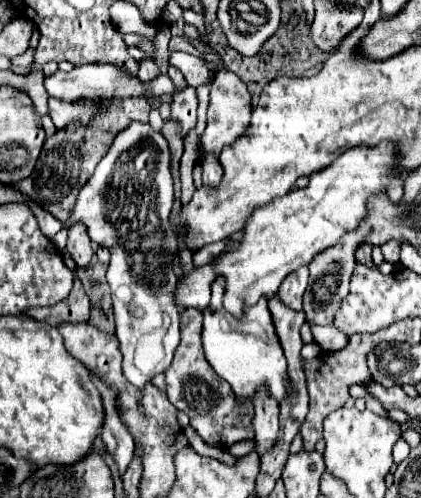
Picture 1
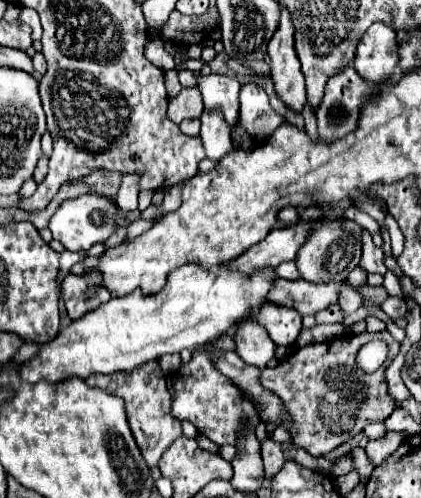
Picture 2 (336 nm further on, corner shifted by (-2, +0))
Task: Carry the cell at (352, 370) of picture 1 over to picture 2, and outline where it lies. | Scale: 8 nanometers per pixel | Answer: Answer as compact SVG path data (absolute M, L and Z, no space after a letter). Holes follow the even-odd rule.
M379 331L375 335L341 335L325 343L311 343L291 353L281 361L279 367L263 369L261 385L279 395L291 413L293 425L289 433L293 443L307 449L311 455L321 457L361 433L365 425L383 421L391 415L395 407L387 393L385 369L397 357L399 347L401 345L387 331ZM371 339L383 339L389 345L389 355L375 373L367 375L355 369L355 353L363 343Z

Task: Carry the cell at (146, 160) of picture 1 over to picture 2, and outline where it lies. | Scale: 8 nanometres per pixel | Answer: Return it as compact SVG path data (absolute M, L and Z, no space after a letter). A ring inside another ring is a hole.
M85 193L83 197L63 201L57 213L49 221L53 239L61 241L69 251L87 251L97 243L105 243L119 229L121 209L115 199L103 197L99 193Z

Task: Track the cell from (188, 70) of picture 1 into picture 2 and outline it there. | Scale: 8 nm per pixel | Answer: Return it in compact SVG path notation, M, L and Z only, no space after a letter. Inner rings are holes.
M209 73L197 79L197 89L203 97L205 109L221 109L229 125L237 123L239 117L239 89L241 83L235 77Z

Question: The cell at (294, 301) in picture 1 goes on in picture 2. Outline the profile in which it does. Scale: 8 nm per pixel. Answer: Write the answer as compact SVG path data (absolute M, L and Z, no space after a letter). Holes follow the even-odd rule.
M267 301L257 317L259 325L263 325L275 345L293 345L301 331L301 313L295 309L287 309L285 305L275 305Z

